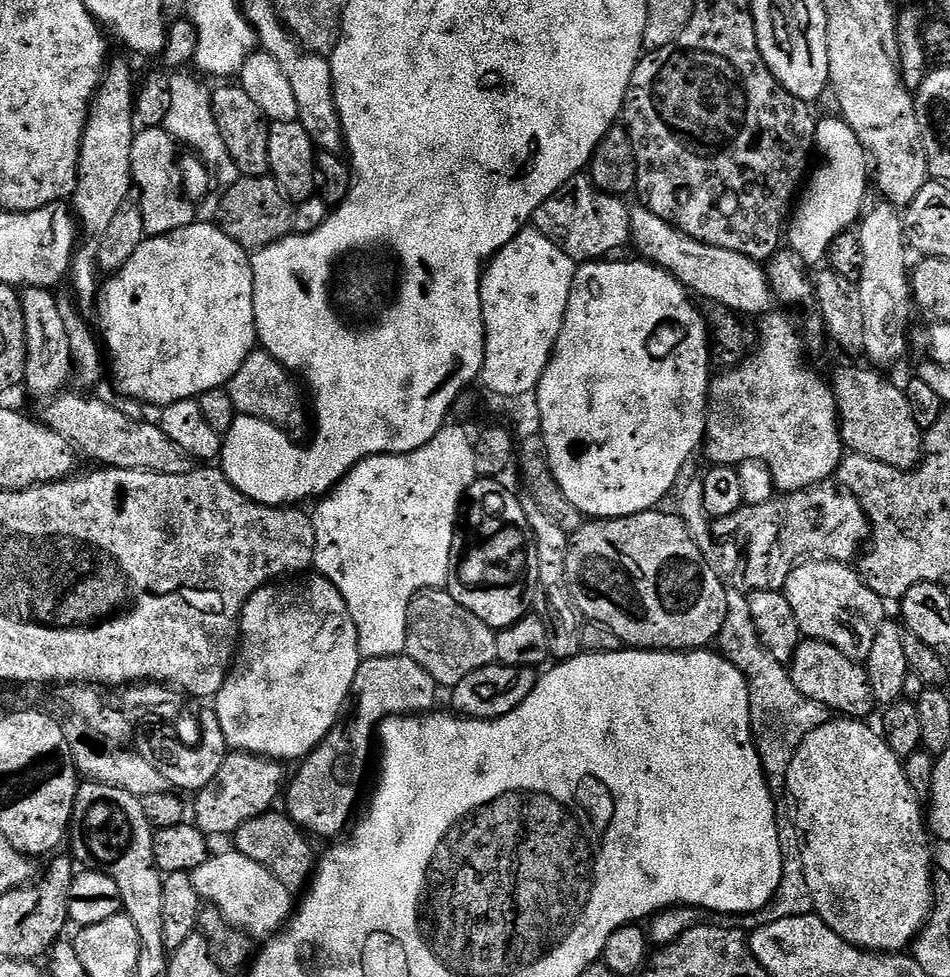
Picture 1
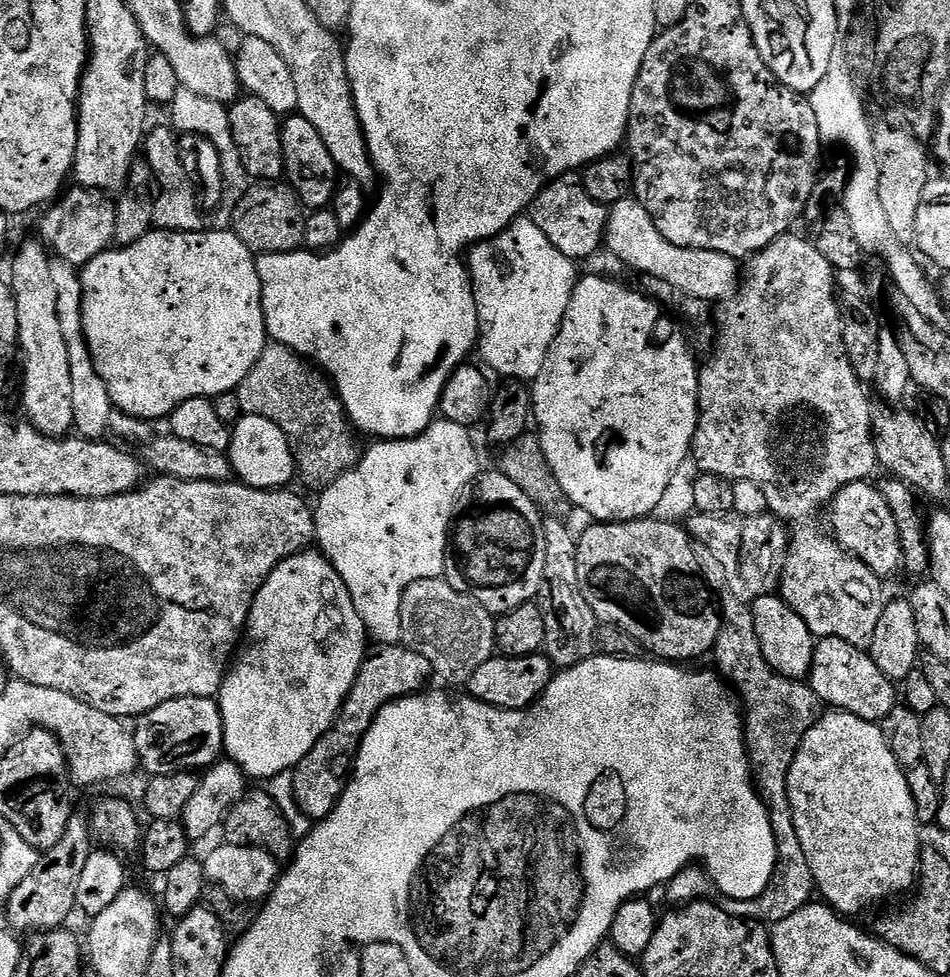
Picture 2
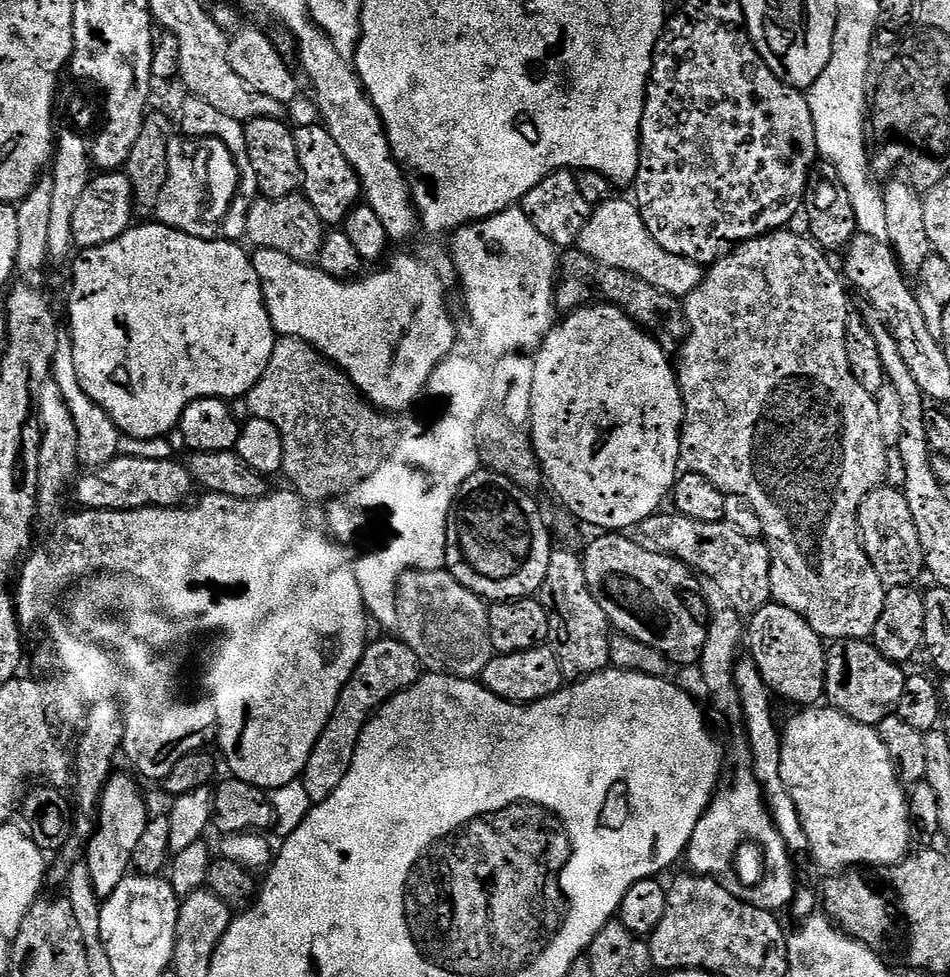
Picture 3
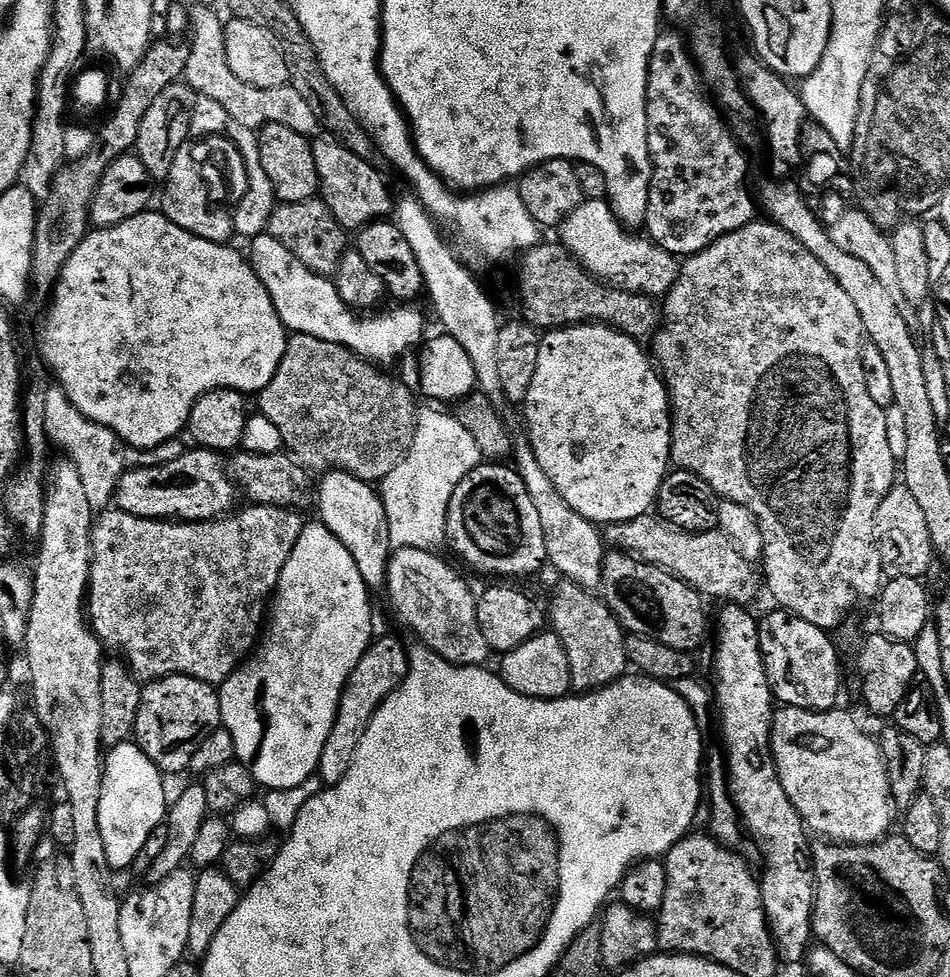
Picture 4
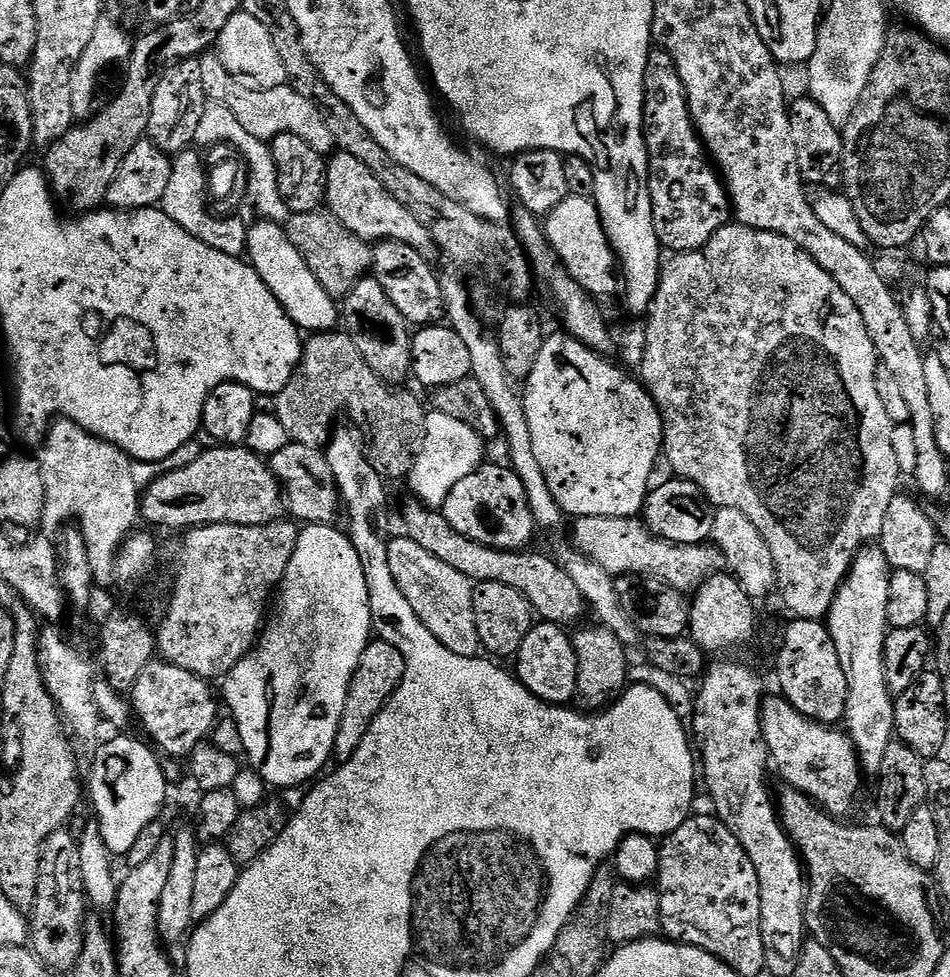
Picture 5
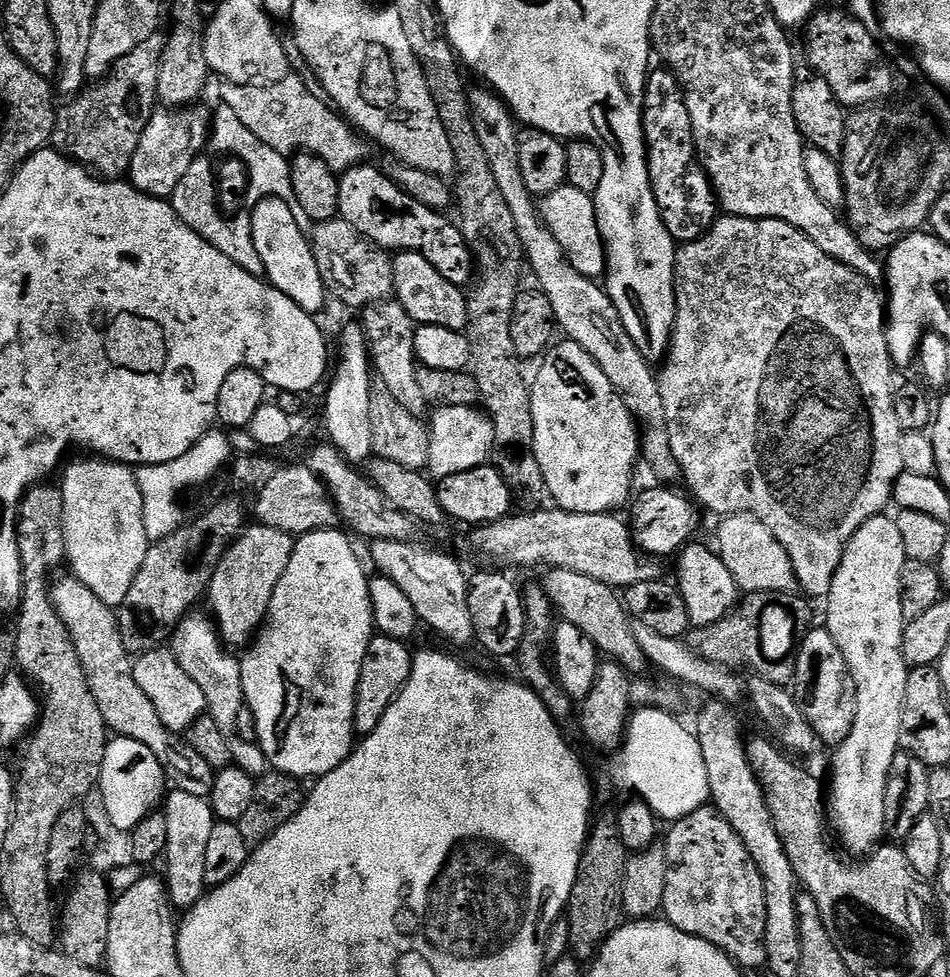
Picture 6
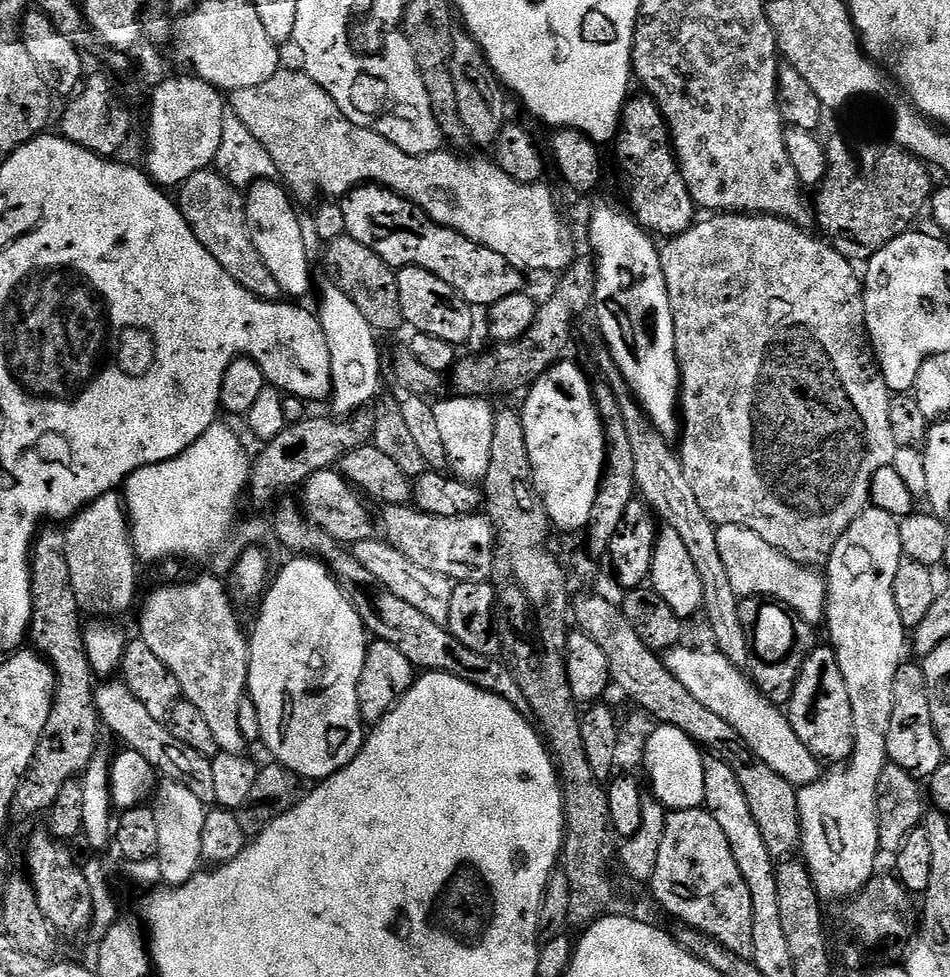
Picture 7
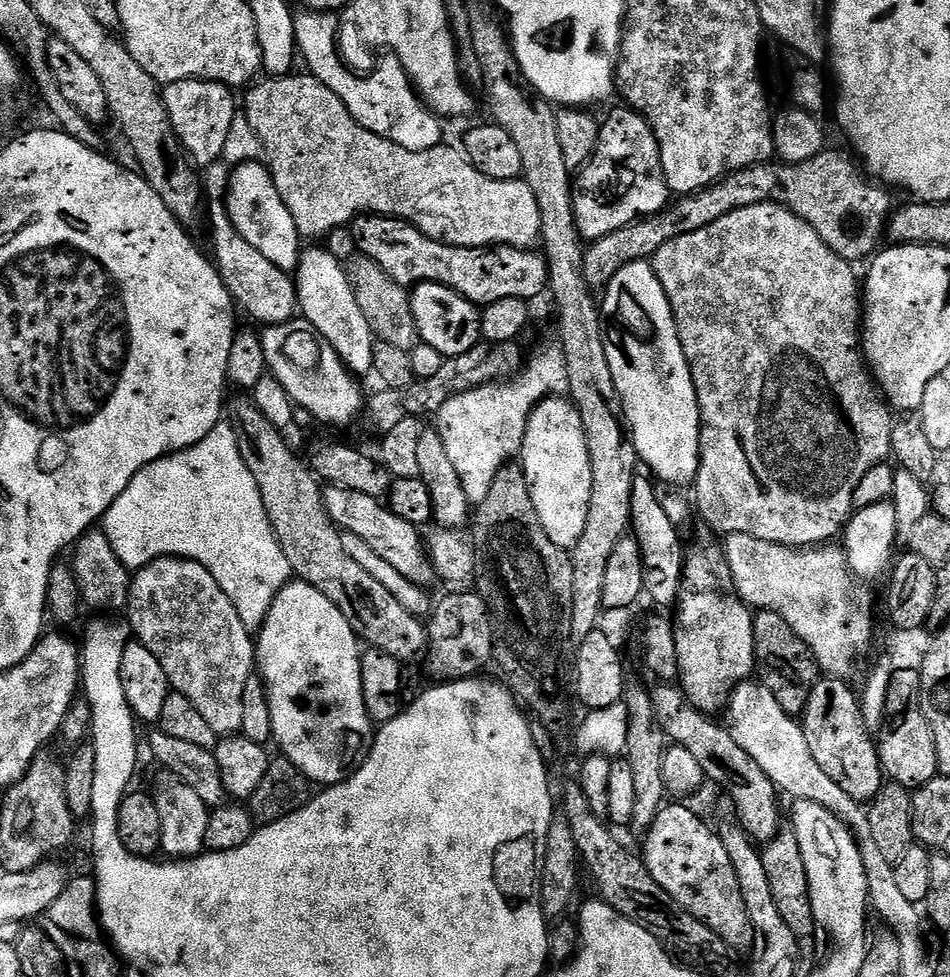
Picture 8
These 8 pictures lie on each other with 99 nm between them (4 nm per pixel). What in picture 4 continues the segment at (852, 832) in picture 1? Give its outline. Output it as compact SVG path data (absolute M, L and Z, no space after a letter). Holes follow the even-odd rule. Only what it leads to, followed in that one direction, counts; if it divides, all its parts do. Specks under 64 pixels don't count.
M781 707L772 717L772 757L778 770L778 778L782 782L782 790L786 790L786 798L790 798L794 810L798 810L798 814L804 820L805 829L807 829L809 833L815 834L815 832L817 832L817 834L820 835L818 837L823 838L825 841L842 845L876 844L878 841L885 839L885 837L891 833L888 831L892 828L894 805L891 786L888 782L887 768L884 765L884 760L880 753L879 743L877 743L873 737L871 740L871 738L860 729L859 722L856 721L850 713L840 711L841 710L811 712L810 710L802 710L801 708Z

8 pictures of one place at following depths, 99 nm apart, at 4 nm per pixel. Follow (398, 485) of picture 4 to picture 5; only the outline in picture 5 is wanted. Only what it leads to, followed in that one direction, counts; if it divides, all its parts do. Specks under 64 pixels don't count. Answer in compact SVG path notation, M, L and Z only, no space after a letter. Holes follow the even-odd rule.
M435 410L428 412L428 421L424 431L424 444L410 473L412 488L417 497L429 506L443 506L450 490L466 478L466 474L473 472L485 463L485 437L482 437L464 421L450 418L450 414L442 414Z

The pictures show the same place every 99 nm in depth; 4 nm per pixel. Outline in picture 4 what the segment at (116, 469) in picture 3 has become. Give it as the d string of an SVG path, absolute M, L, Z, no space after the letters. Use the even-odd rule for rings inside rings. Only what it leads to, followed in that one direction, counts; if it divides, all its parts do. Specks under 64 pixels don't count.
M193 447L174 458L174 462L149 468L128 468L116 487L114 504L119 511L143 520L195 522L219 520L229 515L237 507L236 496L238 489L226 471L221 453Z

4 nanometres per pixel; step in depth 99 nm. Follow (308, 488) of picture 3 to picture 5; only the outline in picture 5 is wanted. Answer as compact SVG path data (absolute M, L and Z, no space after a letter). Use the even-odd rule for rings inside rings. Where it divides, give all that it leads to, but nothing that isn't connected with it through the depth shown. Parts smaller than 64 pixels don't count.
M329 330L327 332L317 332L309 335L304 340L304 353L300 359L300 364L294 370L294 374L290 378L290 382L286 382L286 386L280 392L276 393L274 397L274 415L278 418L278 422L282 422L282 426L286 426L286 434L289 441L294 444L301 444L302 446L314 446L315 448L323 449L325 445L331 441L334 435L334 423L332 419L335 418L339 412L349 412L352 415L351 423L355 425L357 429L362 430L363 439L366 441L366 451L368 459L372 461L372 465L376 467L377 472L385 478L391 478L391 476L404 476L407 477L411 473L416 456L420 453L420 447L424 444L424 431L426 430L426 422L428 421L428 412L426 411L426 404L419 400L412 392L403 392L405 389L400 386L393 386L385 382L379 374L374 371L370 365L366 362L366 358L362 354L362 350L358 350L356 343L352 341L351 336L344 330Z

